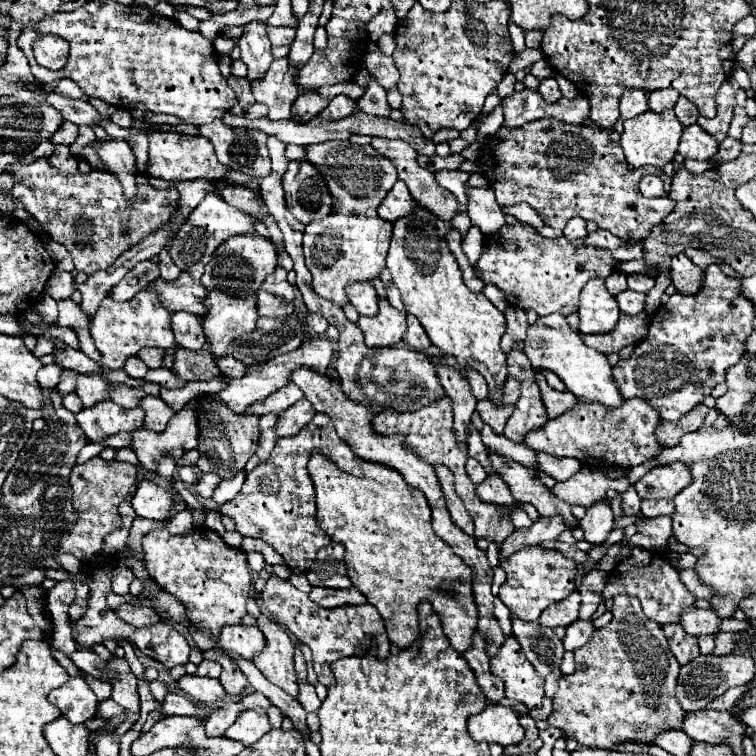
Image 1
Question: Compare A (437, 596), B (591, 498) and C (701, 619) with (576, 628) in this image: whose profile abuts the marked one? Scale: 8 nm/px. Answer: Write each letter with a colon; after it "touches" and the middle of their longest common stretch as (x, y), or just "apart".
A: apart
B: apart
C: apart

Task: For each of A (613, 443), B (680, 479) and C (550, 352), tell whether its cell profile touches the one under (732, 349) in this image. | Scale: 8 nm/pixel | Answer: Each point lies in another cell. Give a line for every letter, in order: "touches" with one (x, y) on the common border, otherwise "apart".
A: touches (648, 404)
B: apart
C: touches (615, 384)

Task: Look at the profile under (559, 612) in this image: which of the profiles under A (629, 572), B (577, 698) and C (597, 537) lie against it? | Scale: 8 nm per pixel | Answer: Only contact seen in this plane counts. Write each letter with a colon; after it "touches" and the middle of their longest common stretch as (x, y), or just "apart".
A: apart
B: apart
C: apart

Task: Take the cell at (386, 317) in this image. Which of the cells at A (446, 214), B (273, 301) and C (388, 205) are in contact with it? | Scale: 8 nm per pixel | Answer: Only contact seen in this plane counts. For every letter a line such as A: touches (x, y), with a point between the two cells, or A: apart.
A: apart
B: apart
C: apart

